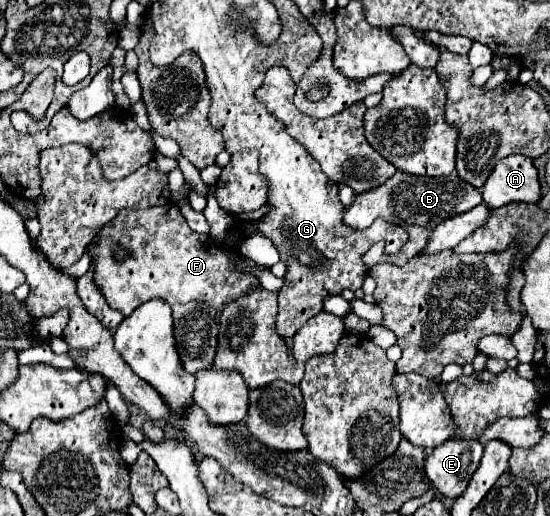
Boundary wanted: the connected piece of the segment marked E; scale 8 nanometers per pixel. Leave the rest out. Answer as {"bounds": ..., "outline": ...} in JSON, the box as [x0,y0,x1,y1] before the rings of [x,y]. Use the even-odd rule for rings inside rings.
{"bounds":[424,440,484,498],"outline":[[[448,440],[426,456],[424,472],[444,498],[458,498],[476,472],[484,446],[476,440]]]}

